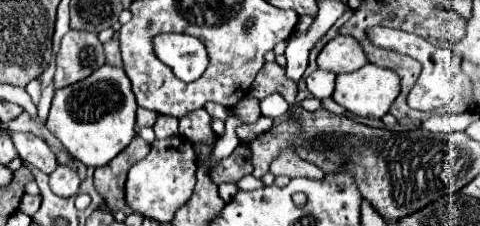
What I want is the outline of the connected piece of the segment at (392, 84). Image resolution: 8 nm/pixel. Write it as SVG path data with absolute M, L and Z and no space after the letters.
M372 63L360 67L358 71L352 73L342 73L336 77L336 89L332 99L344 107L346 111L360 115L360 117L374 117L374 119L382 119L382 115L388 113L392 101L396 99L396 95L400 93L400 79L394 71L390 69L382 69L376 67Z

